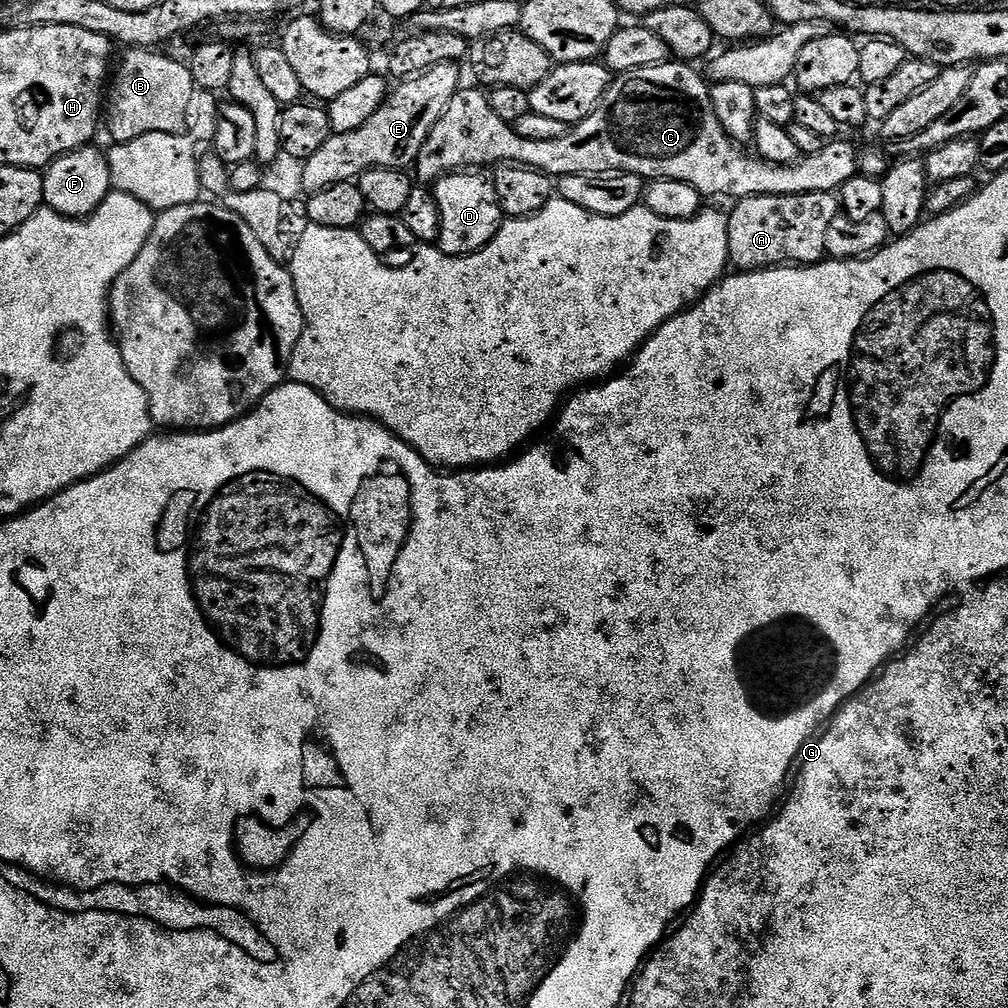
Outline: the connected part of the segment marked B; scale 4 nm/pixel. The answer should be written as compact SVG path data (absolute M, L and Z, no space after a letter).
M127 49L123 54L106 104L106 128L108 124L111 139L124 143L144 133L185 133L188 107L196 91L187 65L151 49Z

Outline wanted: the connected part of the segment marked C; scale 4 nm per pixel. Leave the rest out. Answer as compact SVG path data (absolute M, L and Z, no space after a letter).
M669 62L659 64L658 66L650 66L649 68L639 68L633 72L617 75L606 90L604 101L581 124L569 127L568 133L565 136L558 140L551 140L550 142L538 142L530 138L522 138L516 133L513 125L507 124L502 118L498 118L498 114L494 114L494 106L490 106L487 95L479 87L476 87L477 89L468 88L468 86L461 87L460 91L454 94L454 98L450 98L450 106L446 106L446 114L442 114L442 118L438 118L438 126L434 126L434 130L430 130L430 138L426 138L426 142L422 146L422 150L418 154L414 165L414 171L416 171L416 174L414 173L415 179L420 182L435 182L443 178L443 176L451 175L452 172L487 169L487 164L492 164L491 166L520 164L523 168L533 168L539 172L545 172L553 178L559 178L561 176L599 176L601 172L629 172L635 176L644 177L645 181L648 182L654 180L673 180L674 182L692 184L694 190L698 190L701 197L704 198L708 198L708 196L743 198L746 196L797 196L798 194L814 194L815 192L836 194L839 193L840 187L843 184L850 182L850 178L854 178L859 173L860 161L858 159L858 148L855 148L850 141L844 140L845 138L837 138L825 142L822 150L818 151L818 153L801 155L795 164L771 164L770 162L757 158L755 155L749 154L747 156L740 149L743 147L737 141L731 140L728 137L726 130L722 126L722 122L718 122L718 114L714 114L714 102L712 101L712 89L709 81L701 73L700 77L692 68L695 67L688 62Z

